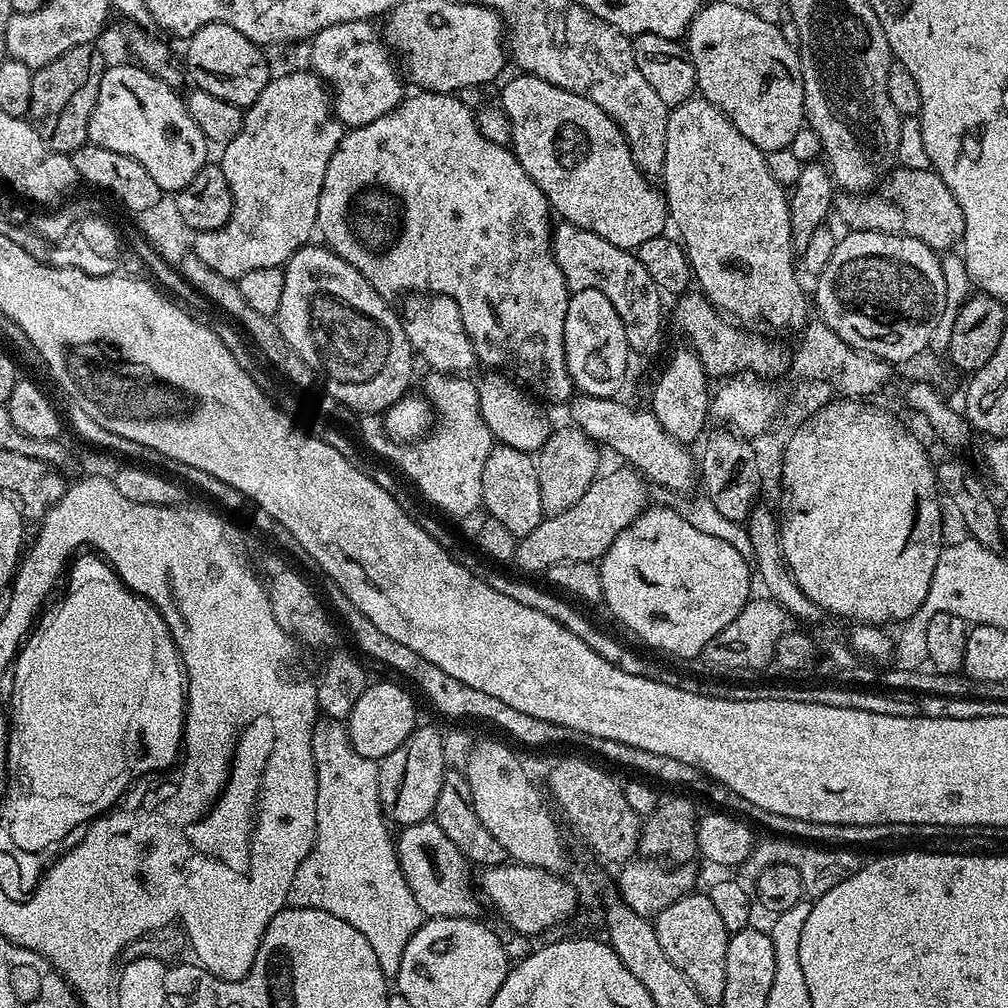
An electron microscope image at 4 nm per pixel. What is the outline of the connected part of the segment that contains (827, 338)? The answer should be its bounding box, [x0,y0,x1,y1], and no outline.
[791,318,892,398]

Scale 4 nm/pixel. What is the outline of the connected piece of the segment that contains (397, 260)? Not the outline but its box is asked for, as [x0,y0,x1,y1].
[316,90,574,405]

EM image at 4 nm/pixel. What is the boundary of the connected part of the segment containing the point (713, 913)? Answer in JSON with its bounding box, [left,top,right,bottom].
[654,890,730,1005]

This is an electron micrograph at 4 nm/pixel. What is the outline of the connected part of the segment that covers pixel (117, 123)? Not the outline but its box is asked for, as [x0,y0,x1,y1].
[88,62,210,194]

